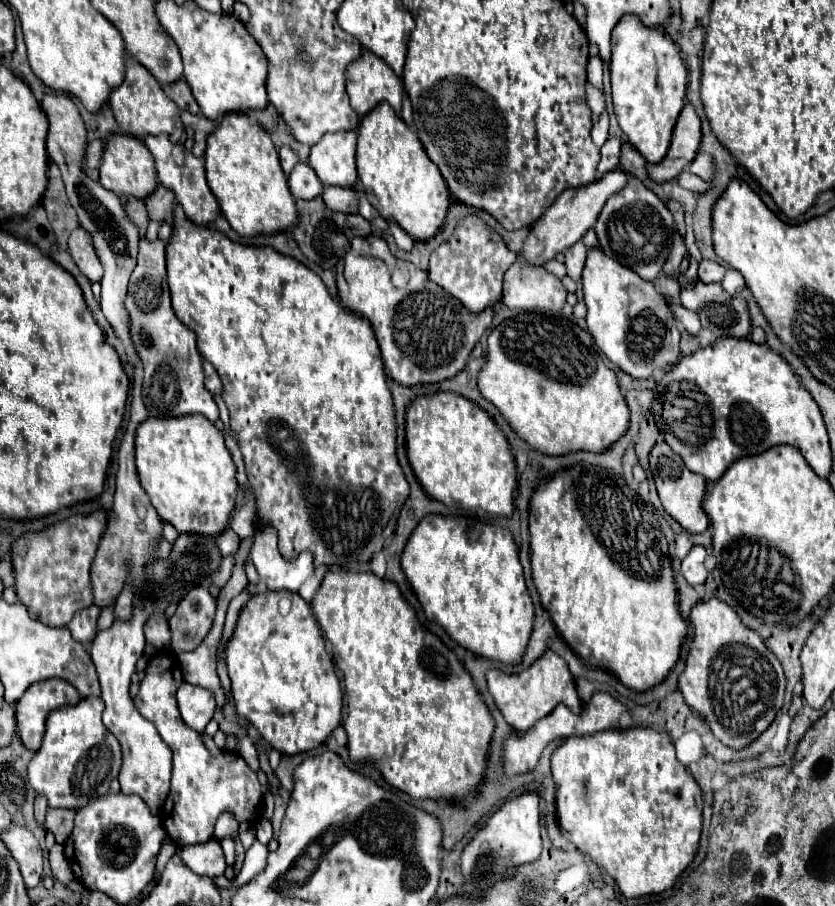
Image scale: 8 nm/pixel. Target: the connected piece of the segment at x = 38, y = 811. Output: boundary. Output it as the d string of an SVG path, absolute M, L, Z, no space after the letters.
M36 796L36 804L34 804L34 814L36 814L36 820L40 826L44 826L44 820L46 820L46 812L48 812L48 802L44 796Z

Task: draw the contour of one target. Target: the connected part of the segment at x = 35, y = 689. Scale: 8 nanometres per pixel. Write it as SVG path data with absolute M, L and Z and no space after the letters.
M50 678L32 684L24 692L24 696L16 702L16 722L22 744L28 750L38 752L44 738L48 714L64 704L76 704L78 700L80 700L78 690L66 680Z

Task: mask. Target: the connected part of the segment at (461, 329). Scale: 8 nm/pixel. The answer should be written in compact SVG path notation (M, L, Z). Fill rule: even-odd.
M370 234L370 236L372 236L372 238L368 238L368 236L366 236L366 238L354 238L354 240L352 240L352 248L350 248L350 252L344 256L344 270L342 270L340 284L338 284L338 294L340 294L342 304L344 304L348 310L358 312L358 314L362 314L362 316L366 316L366 318L370 320L372 330L374 330L376 340L378 340L378 346L380 346L380 352L382 352L382 358L384 358L386 374L390 374L396 382L400 382L400 384L404 384L404 386L414 386L414 384L432 384L432 382L442 382L442 380L446 380L446 378L456 376L456 374L466 366L466 360L468 360L468 356L470 356L474 344L480 340L480 336L484 334L484 330L490 326L490 322L492 322L492 308L484 310L482 314L472 314L472 312L468 312L468 310L466 310L466 308L464 308L456 298L452 298L452 296L446 294L440 286L436 286L434 282L430 282L430 280L428 280L428 274L426 274L424 270L416 268L412 262L404 262L404 260L394 258L392 252L390 252L390 248L388 248L388 244L386 244L382 238L376 238L374 234ZM394 280L404 280L404 286L398 288Z

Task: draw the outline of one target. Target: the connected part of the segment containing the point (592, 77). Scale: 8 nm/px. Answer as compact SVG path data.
M592 56L588 60L588 82L604 92L604 86L602 86L602 60L598 56Z

